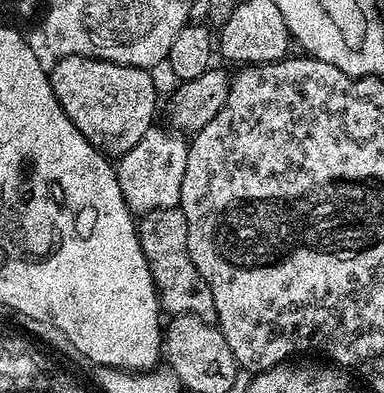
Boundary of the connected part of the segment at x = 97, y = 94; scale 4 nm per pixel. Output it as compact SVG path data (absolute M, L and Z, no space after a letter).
M65 55L54 60L55 68L50 68L49 74L53 93L65 109L69 121L81 129L81 137L89 141L100 153L108 157L121 157L133 149L145 137L145 133L156 122L155 101L157 94L153 87L153 77L146 67L130 67L120 63L110 63L104 59L90 59L80 55Z

